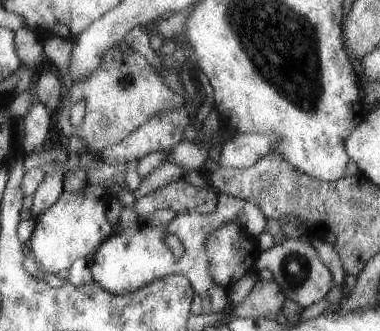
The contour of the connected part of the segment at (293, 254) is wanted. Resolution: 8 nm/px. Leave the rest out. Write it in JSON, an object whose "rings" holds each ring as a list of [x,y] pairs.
{"rings":[[[307,237],[284,240],[280,245],[274,244],[272,248],[260,253],[260,257],[254,261],[254,271],[262,269],[270,269],[274,275],[273,280],[278,283],[282,293],[301,305],[303,309],[324,300],[333,287],[330,269],[320,260]]]}

